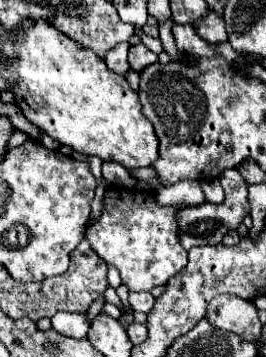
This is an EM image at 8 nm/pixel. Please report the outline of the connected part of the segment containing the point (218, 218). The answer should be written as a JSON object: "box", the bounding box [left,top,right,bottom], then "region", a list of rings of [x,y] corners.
{"box":[178,168,250,250],"region":[[[236,168],[226,170],[222,174],[222,188],[226,192],[224,202],[220,204],[200,204],[200,206],[190,206],[184,208],[182,212],[178,212],[180,218],[180,228],[182,228],[182,246],[186,250],[194,248],[194,246],[208,246],[208,244],[220,244],[224,234],[228,234],[230,230],[238,230],[238,226],[242,224],[242,220],[250,214],[250,202],[248,202],[248,186],[244,184],[240,172]]]}

